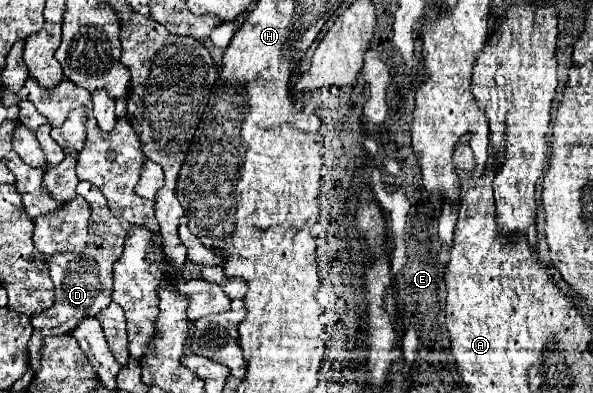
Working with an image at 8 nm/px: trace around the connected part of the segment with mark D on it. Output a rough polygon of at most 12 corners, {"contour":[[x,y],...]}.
{"contour":[[94,184],[78,256],[52,256],[52,308],[36,312],[30,368],[44,338],[74,332],[112,302],[112,266],[136,228],[110,212]]}

